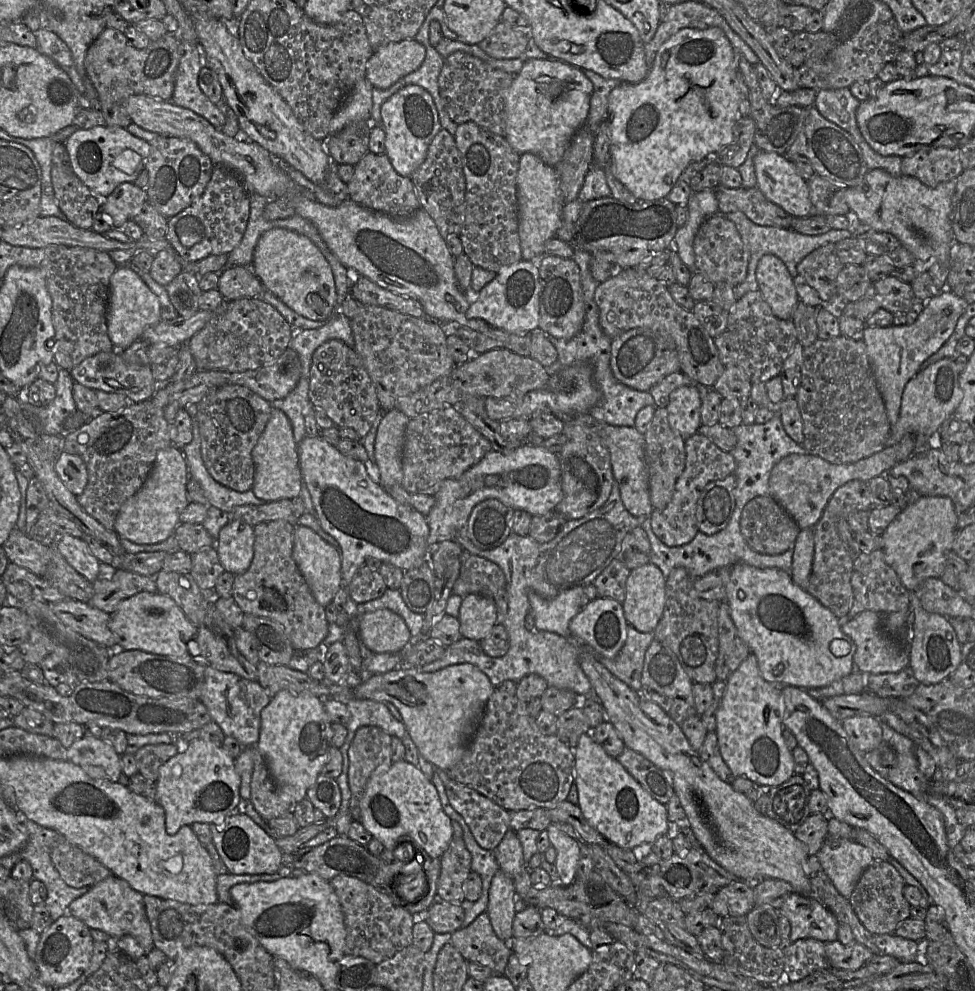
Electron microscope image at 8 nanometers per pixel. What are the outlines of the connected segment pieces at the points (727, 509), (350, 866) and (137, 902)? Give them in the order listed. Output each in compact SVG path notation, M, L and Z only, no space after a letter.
M731 474L710 482L701 492L696 508L699 531L713 535L724 529L735 510L737 478Z
M338 835L332 840L325 842L322 845L312 848L309 852L301 857L300 860L293 864L293 871L303 869L309 873L314 873L326 881L338 875L346 875L357 878L386 894L392 900L392 897L400 897L394 891L394 880L398 875L407 875L419 873L423 871L423 857L412 857L411 852L408 852L406 860L394 860L393 862L385 862L380 857L371 854L366 847L358 844L346 835Z
M110 875L92 886L86 894L72 901L66 915L72 915L80 919L90 929L97 929L107 933L112 939L125 935L133 936L143 949L148 952L154 948L154 944L145 912L143 896L125 880Z

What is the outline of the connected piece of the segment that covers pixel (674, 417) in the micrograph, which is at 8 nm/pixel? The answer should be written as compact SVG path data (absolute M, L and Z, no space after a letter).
M698 385L681 386L670 393L666 406L671 428L684 439L698 433L701 422L701 389Z

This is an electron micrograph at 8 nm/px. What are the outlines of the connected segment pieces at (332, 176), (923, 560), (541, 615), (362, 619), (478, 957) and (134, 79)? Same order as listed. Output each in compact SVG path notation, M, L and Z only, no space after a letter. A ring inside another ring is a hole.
M278 159L278 164L296 184L310 191L318 202L335 207L348 199L347 183L339 178L338 166L334 160L330 159L325 178L320 184L312 183L281 159Z
M939 495L921 496L886 528L881 535L885 560L909 592L914 593L926 578L941 577L957 530L957 514L952 500Z
M583 587L563 591L553 599L546 599L535 592L528 593L530 614L538 631L548 631L565 638L571 637L570 621L581 611L579 598Z
M379 609L358 617L355 632L374 653L400 653L412 636L405 620L389 609Z
M486 912L476 917L467 927L454 931L450 944L468 962L488 966L494 974L499 975L504 975L508 959L513 953L509 944L495 934Z
M106 27L87 50L85 69L87 80L95 88L98 108L107 126L127 128L132 120L127 114L125 103L134 95L147 95L170 101L181 58L181 42L172 33L166 33L144 49L135 48L124 33Z

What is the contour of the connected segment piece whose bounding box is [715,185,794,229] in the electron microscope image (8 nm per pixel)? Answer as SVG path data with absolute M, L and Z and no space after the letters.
M720 185L715 193L722 214L741 211L757 225L791 228L794 217L768 200L757 187L726 188Z

